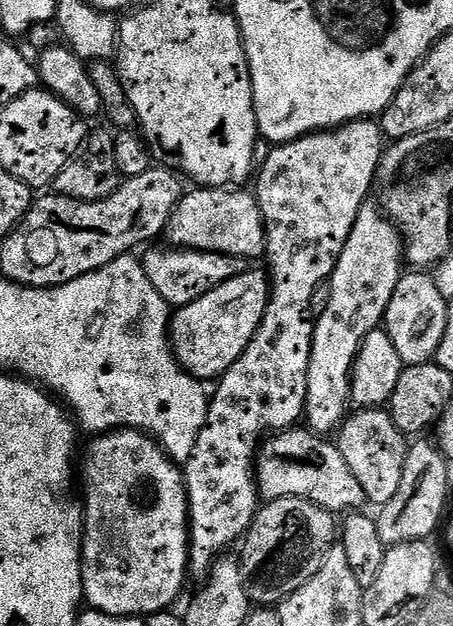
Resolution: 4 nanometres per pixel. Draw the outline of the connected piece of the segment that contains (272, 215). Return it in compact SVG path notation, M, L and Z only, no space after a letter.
M365 119L348 121L319 133L307 133L305 137L269 148L268 158L259 162L254 177L254 196L264 220L270 292L266 315L254 339L250 339L250 347L246 347L238 363L215 382L216 393L214 389L208 403L208 421L198 435L198 443L194 443L194 451L190 451L190 459L182 465L188 492L188 567L193 578L207 578L218 554L229 550L226 548L235 541L237 544L256 518L256 510L261 504L260 490L256 487L256 459L262 438L269 431L293 428L304 416L308 364L316 330L310 299L314 291L332 276L342 247L346 247L346 239L350 239L354 219L358 219L358 211L369 200L368 192L373 192L380 156L385 148L386 138L379 124Z

